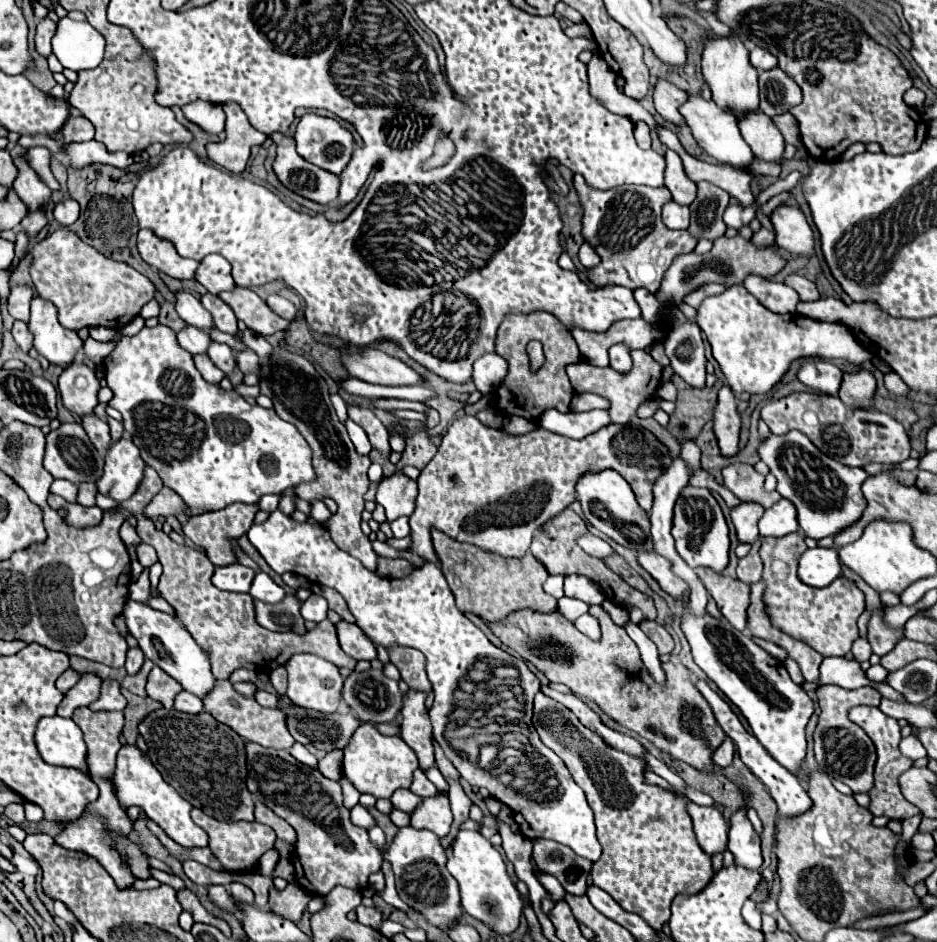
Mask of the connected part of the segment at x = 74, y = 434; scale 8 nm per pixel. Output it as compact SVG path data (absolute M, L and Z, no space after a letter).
M61 424L57 430L51 430L47 434L47 450L43 468L49 470L53 478L63 478L73 484L81 482L97 482L103 472L103 456L99 456L97 448L89 440L87 432L81 428L81 424Z

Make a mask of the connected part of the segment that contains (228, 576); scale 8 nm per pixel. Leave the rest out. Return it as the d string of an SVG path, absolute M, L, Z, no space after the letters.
M233 564L233 568L215 568L213 584L227 592L249 592L255 572L243 564Z

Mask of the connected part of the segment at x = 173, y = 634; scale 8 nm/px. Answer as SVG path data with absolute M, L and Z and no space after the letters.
M129 600L125 604L123 616L127 620L127 628L137 638L143 654L149 660L153 660L161 670L165 670L169 676L173 676L183 686L183 690L193 692L197 698L205 698L211 692L211 688L215 686L215 676L211 674L209 654L193 640L193 636L175 616L167 612L157 612L135 600Z

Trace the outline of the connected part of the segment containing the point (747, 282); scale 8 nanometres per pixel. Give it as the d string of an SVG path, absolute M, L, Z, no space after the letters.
M747 276L743 280L743 286L771 312L795 314L795 306L799 298L797 298L797 292L793 292L793 288L781 282L771 282L761 276Z

